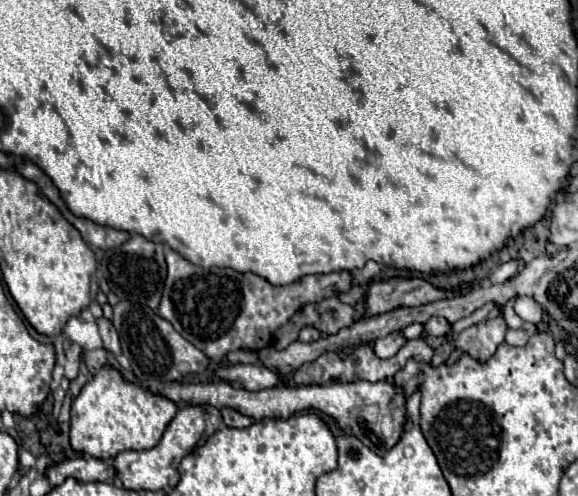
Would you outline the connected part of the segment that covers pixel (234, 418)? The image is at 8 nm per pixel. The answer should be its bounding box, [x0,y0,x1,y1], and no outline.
[222,408,252,428]

